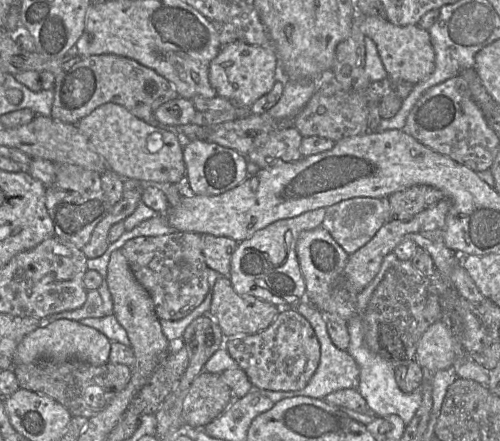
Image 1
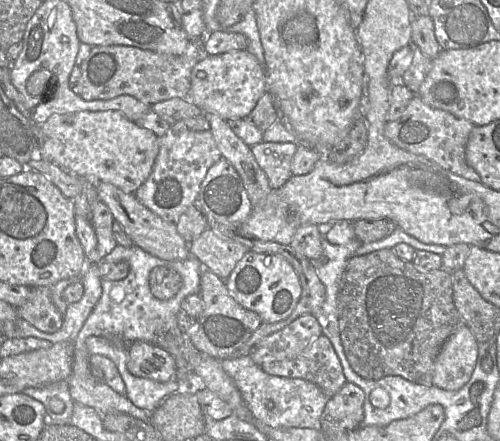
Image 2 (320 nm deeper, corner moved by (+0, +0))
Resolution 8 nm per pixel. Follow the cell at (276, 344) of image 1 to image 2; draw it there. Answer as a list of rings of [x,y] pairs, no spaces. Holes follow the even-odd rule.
[[[324,334],[315,338],[298,357],[266,361],[260,368],[270,375],[312,382],[330,398],[347,382],[333,345]]]

